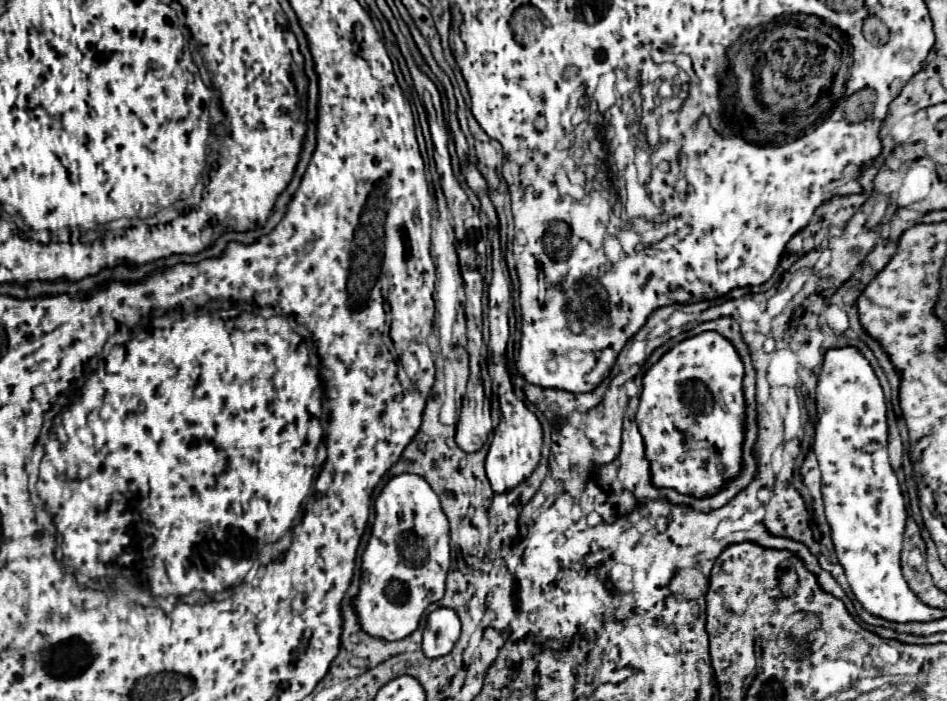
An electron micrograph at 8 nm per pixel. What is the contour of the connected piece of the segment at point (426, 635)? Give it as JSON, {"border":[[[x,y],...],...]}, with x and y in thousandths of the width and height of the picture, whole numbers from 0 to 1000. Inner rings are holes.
{"border":[[[464,866],[453,874],[449,900],[447,900],[447,932],[455,940],[476,932],[487,903],[487,886],[483,874],[474,866]]]}

